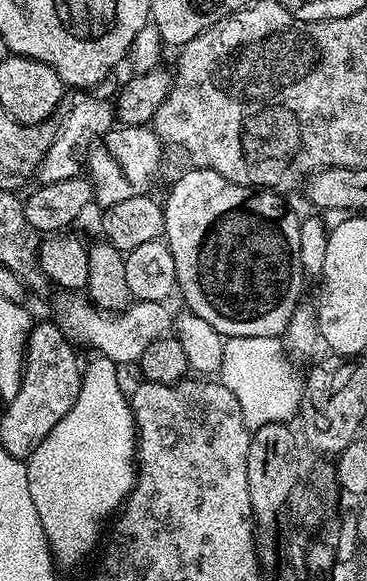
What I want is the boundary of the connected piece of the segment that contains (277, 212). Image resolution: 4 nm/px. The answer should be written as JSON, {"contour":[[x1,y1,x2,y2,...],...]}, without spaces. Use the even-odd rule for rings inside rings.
{"contour":[[191,167,188,173,183,173,171,185,167,193,167,201,163,206,163,237,166,240,169,251,173,255,173,263,177,267,175,284,178,292,183,292,183,301,190,312,200,316,209,325,215,328,224,338,235,336,267,336,278,338,287,330,289,319,293,319,293,311,304,300,303,280,305,274,301,267,301,231,299,230,300,218,294,217,283,206,284,198,271,191,264,191,259,187,238,185,229,179,225,179,216,169,201,169]]}

